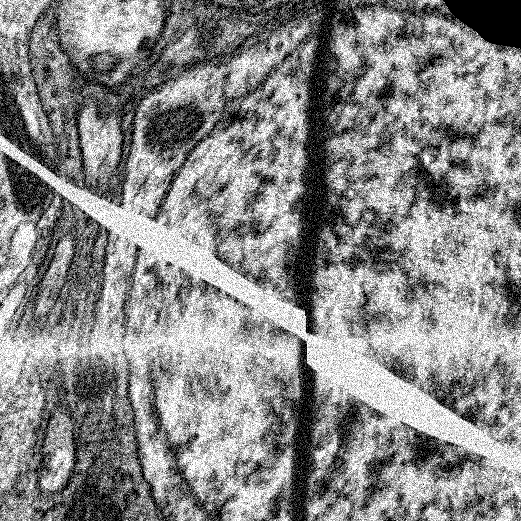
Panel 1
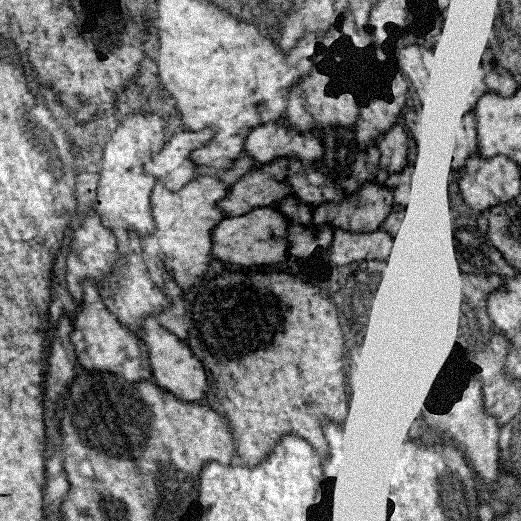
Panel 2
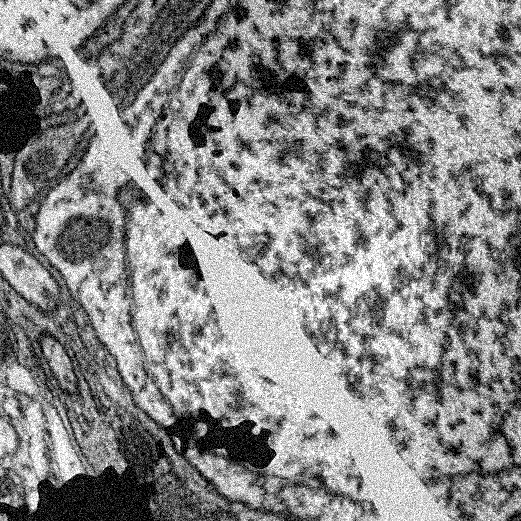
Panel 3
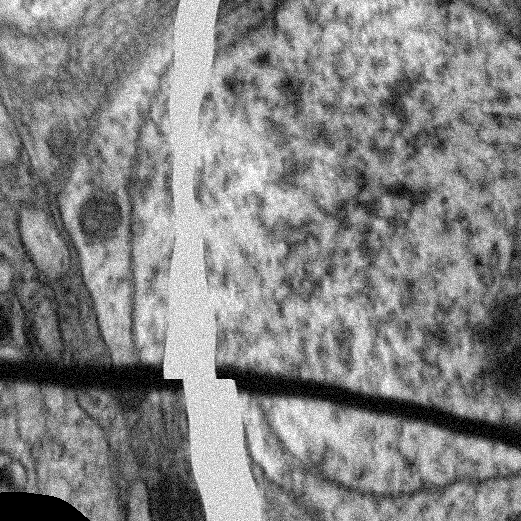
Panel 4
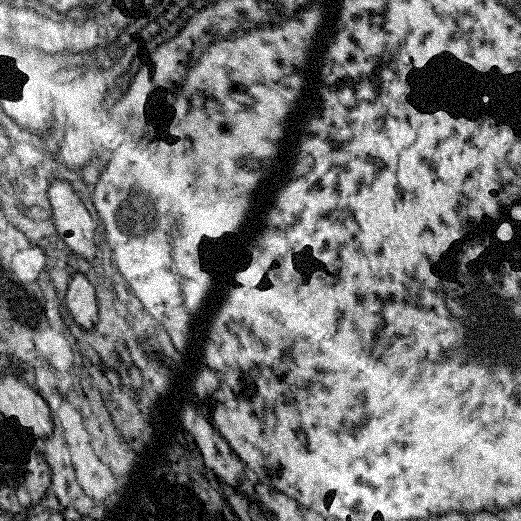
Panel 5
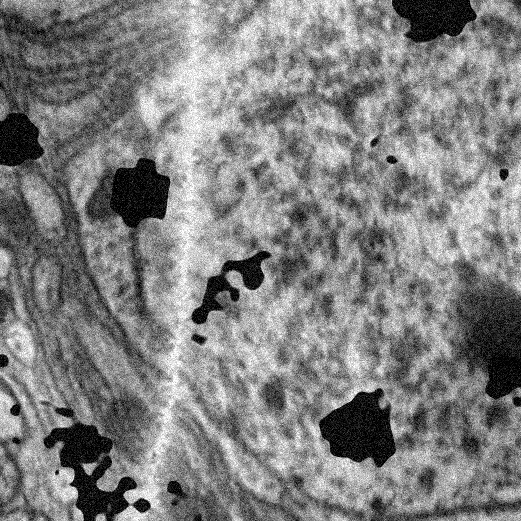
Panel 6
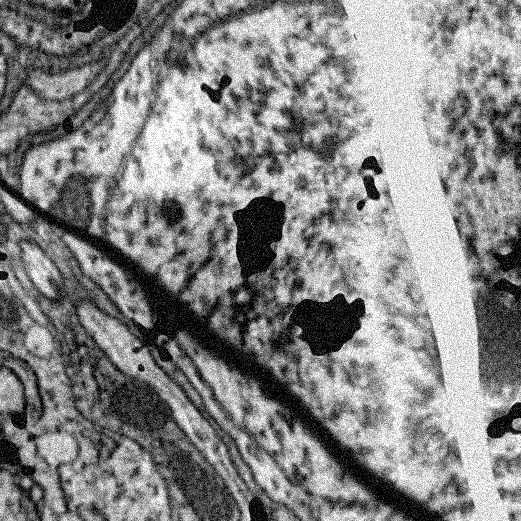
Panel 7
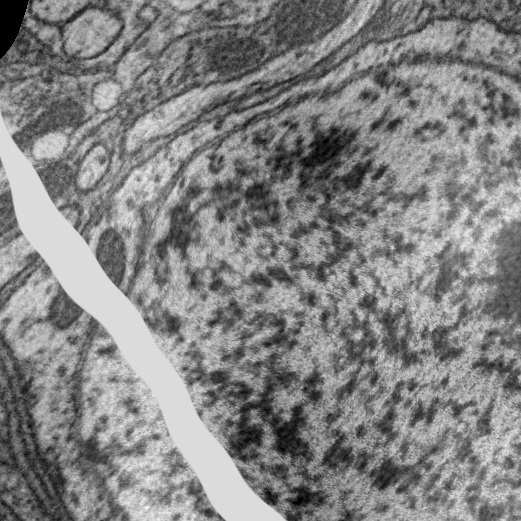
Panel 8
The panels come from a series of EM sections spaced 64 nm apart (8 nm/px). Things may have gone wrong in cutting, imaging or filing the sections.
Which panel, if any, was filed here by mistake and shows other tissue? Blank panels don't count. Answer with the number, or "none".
2

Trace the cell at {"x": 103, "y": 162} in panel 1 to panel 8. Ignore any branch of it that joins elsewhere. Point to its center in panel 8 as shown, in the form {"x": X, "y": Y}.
{"x": 0, "y": 268}

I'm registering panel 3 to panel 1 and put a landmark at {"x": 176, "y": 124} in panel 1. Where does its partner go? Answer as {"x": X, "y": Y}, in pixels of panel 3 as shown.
{"x": 83, "y": 241}

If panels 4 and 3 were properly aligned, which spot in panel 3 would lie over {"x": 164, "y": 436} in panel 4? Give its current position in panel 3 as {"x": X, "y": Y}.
{"x": 182, "y": 493}

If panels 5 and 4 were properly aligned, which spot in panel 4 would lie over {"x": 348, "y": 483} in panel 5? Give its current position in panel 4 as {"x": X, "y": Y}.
{"x": 382, "y": 449}

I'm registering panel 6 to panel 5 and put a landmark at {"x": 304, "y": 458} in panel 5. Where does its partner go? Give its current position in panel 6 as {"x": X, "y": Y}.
{"x": 333, "y": 461}

